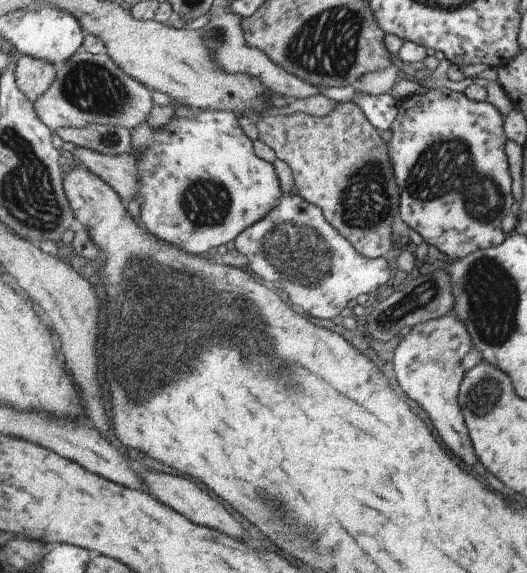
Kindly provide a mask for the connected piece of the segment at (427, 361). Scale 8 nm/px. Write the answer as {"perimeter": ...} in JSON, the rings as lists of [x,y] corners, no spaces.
{"perimeter":[[[452,311],[448,314],[432,319],[425,323],[420,323],[411,327],[410,333],[399,338],[401,341],[394,350],[393,356],[393,371],[398,384],[402,386],[402,390],[422,406],[422,410],[428,414],[428,418],[432,420],[438,436],[442,438],[442,442],[448,446],[448,450],[458,456],[466,466],[474,466],[476,464],[476,456],[472,452],[468,434],[466,434],[466,426],[462,415],[460,414],[459,406],[457,405],[457,392],[459,384],[463,377],[462,358],[470,352],[472,348],[470,337],[463,327],[463,324],[457,320]]]}

